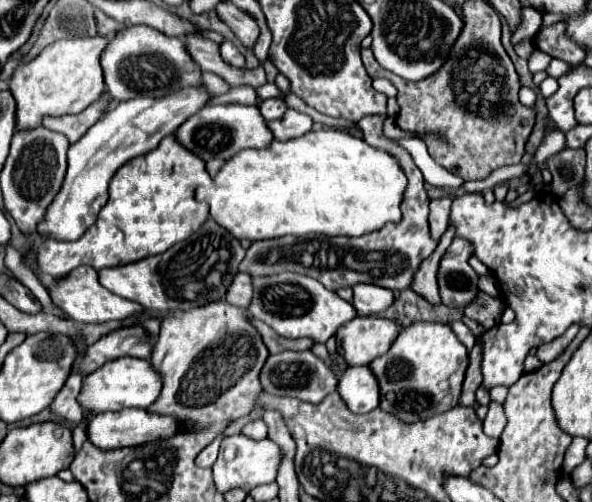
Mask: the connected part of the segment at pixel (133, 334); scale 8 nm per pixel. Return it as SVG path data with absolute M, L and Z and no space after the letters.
M142 326L120 328L102 336L96 344L86 346L84 356L76 356L72 366L72 374L90 374L100 368L106 360L120 358L120 356L134 356L134 358L150 358L154 348L154 340L144 332Z

